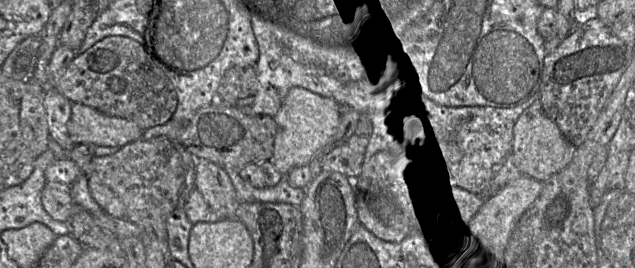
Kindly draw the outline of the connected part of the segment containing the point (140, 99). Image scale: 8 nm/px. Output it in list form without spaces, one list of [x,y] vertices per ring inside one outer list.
[[[108,36],[75,56],[57,82],[47,80],[47,91],[54,87],[71,103],[92,107],[106,115],[135,122],[141,129],[166,123],[176,110],[178,97],[175,86],[153,55],[139,42],[124,36]]]

